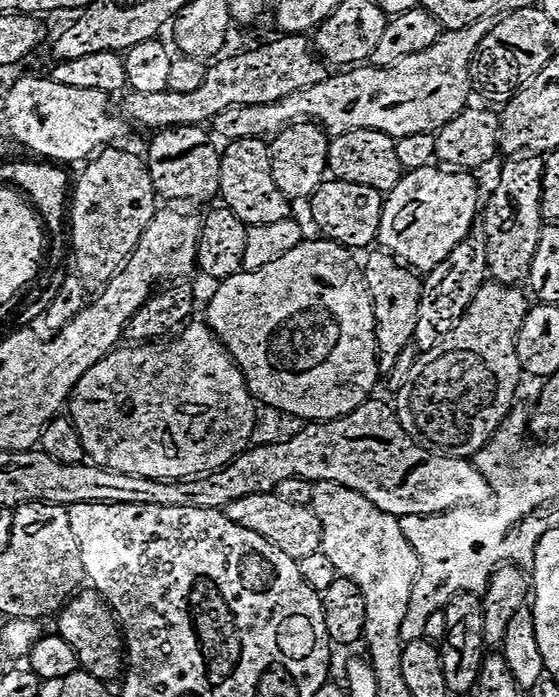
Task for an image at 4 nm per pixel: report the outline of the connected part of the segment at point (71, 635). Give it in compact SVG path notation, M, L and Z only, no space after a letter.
M91 586L81 587L72 593L55 613L55 631L74 650L77 665L96 680L115 681L122 672L122 637L120 625L112 615L108 603Z

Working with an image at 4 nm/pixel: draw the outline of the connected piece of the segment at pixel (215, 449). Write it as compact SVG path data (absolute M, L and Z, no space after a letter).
M185 323L165 344L136 342L133 348L117 346L76 380L66 408L91 463L126 474L180 480L210 472L236 455L236 443L249 435L252 426L254 400L224 343L207 323L192 323Z

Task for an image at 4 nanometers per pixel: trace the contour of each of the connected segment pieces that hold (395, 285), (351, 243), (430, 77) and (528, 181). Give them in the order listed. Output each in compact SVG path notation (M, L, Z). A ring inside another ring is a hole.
M383 250L369 251L368 257L362 260L362 271L364 273L364 285L368 287L368 293L372 299L372 313L376 319L376 354L381 369L390 370L403 348L409 347L414 322L418 314L418 298L420 297L421 277L413 269L405 266L397 260L390 252Z
M325 178L312 191L307 204L312 211L313 222L320 227L321 237L343 244L349 250L364 247L367 249L369 247L367 244L376 240L380 211L384 201L382 193L374 190L374 186L362 186L362 182Z
M491 15L479 16L473 24L466 28L453 28L441 31L435 42L427 44L422 50L412 52L409 56L400 56L397 60L383 66L352 66L340 70L337 76L325 75L322 82L314 82L314 86L306 86L302 90L294 90L281 100L265 104L231 104L217 116L212 117L210 128L221 136L221 141L237 140L259 136L271 138L288 124L311 122L320 125L325 133L335 134L346 130L378 130L393 138L419 132L432 132L445 124L450 118L457 116L465 107L464 84L466 85L466 69L481 37L492 28Z
M524 154L519 158L508 158L504 165L500 168L500 177L496 180L496 185L492 188L492 193L488 196L488 201L483 201L482 204L482 215L478 220L478 228L484 231L484 256L482 252L482 260L488 263L488 272L493 281L498 284L511 284L515 285L517 282L523 281L528 274L528 267L530 266L530 258L534 258L534 246L538 246L538 234L542 227L542 217L540 215L540 174L542 171L542 160L539 155L536 154Z

